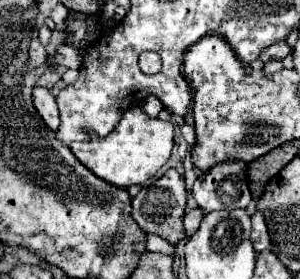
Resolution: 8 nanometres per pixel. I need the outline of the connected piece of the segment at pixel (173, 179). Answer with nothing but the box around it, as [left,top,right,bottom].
[132,169,186,243]

